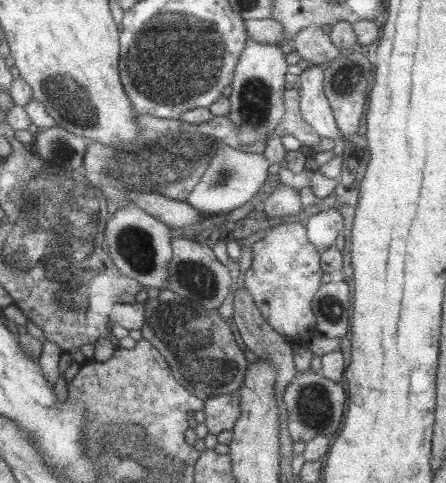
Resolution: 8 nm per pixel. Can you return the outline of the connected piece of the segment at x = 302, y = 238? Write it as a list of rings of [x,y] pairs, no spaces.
[[[303,222],[280,224],[252,245],[253,259],[249,269],[243,270],[241,283],[252,295],[266,322],[292,344],[304,344],[318,335],[316,319],[310,303],[323,285],[324,271],[321,252],[308,240]]]

